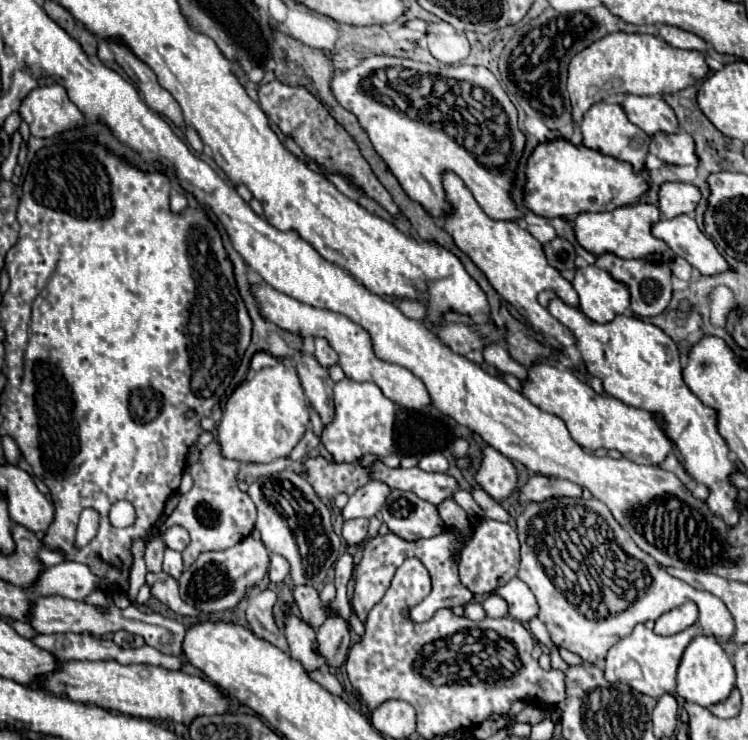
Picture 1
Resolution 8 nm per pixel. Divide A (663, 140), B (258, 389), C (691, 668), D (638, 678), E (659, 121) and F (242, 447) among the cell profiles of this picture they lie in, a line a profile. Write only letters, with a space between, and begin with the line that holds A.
A
B F
C
D
E

